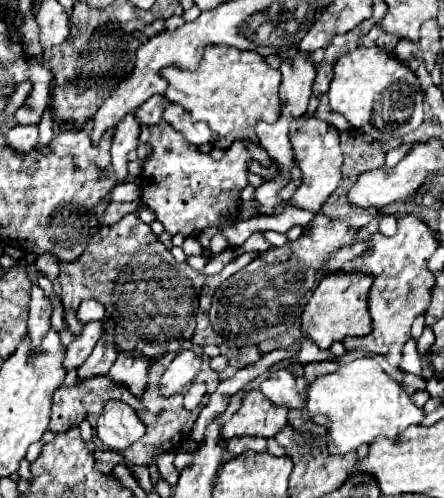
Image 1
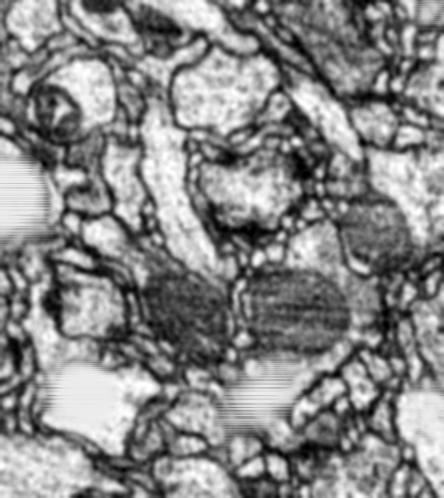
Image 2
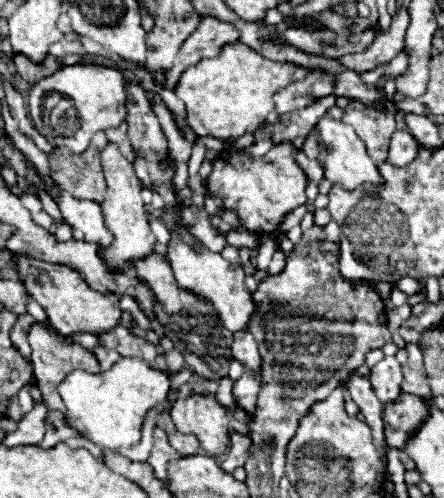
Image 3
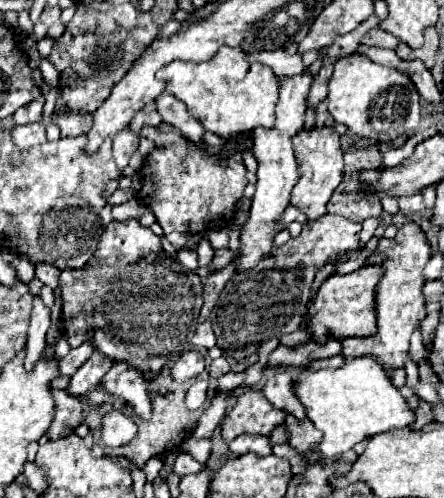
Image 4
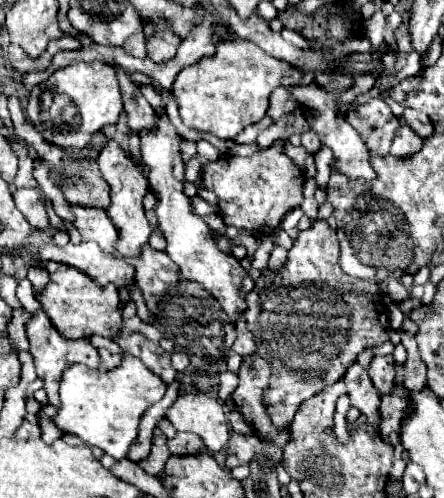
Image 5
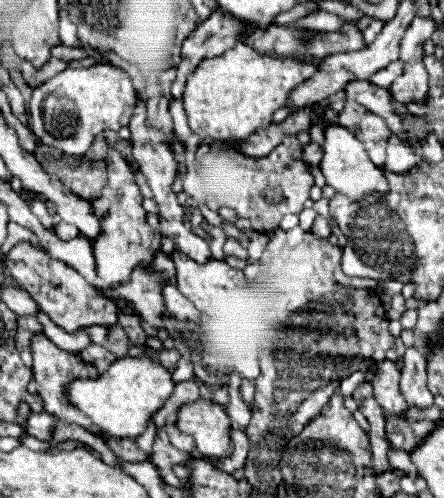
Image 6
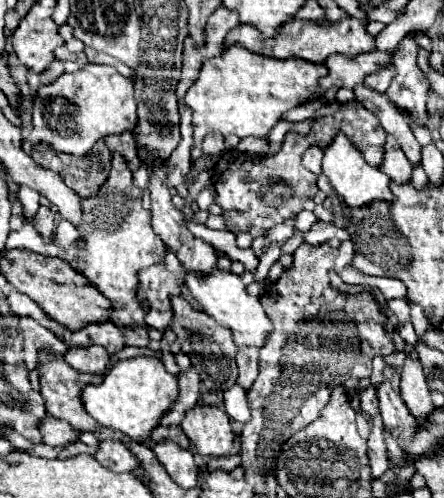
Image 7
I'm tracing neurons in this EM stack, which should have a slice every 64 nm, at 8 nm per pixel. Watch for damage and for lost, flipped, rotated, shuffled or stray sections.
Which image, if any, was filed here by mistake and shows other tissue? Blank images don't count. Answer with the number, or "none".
none

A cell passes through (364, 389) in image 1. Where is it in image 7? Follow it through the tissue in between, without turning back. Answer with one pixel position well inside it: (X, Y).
(137, 392)

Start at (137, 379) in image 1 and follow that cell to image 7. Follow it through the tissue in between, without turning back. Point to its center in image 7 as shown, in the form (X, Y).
(325, 468)

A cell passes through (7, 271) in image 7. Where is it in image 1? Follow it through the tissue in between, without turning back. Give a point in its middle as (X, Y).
(338, 308)

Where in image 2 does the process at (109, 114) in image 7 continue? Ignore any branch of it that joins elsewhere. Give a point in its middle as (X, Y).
(83, 93)

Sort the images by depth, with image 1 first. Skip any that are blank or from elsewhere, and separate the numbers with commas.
1, 4, 2, 5, 3, 6, 7

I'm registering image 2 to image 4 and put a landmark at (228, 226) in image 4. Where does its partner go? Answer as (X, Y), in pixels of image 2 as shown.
(215, 226)

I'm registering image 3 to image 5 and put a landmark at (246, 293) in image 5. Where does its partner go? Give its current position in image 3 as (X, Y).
(246, 293)

